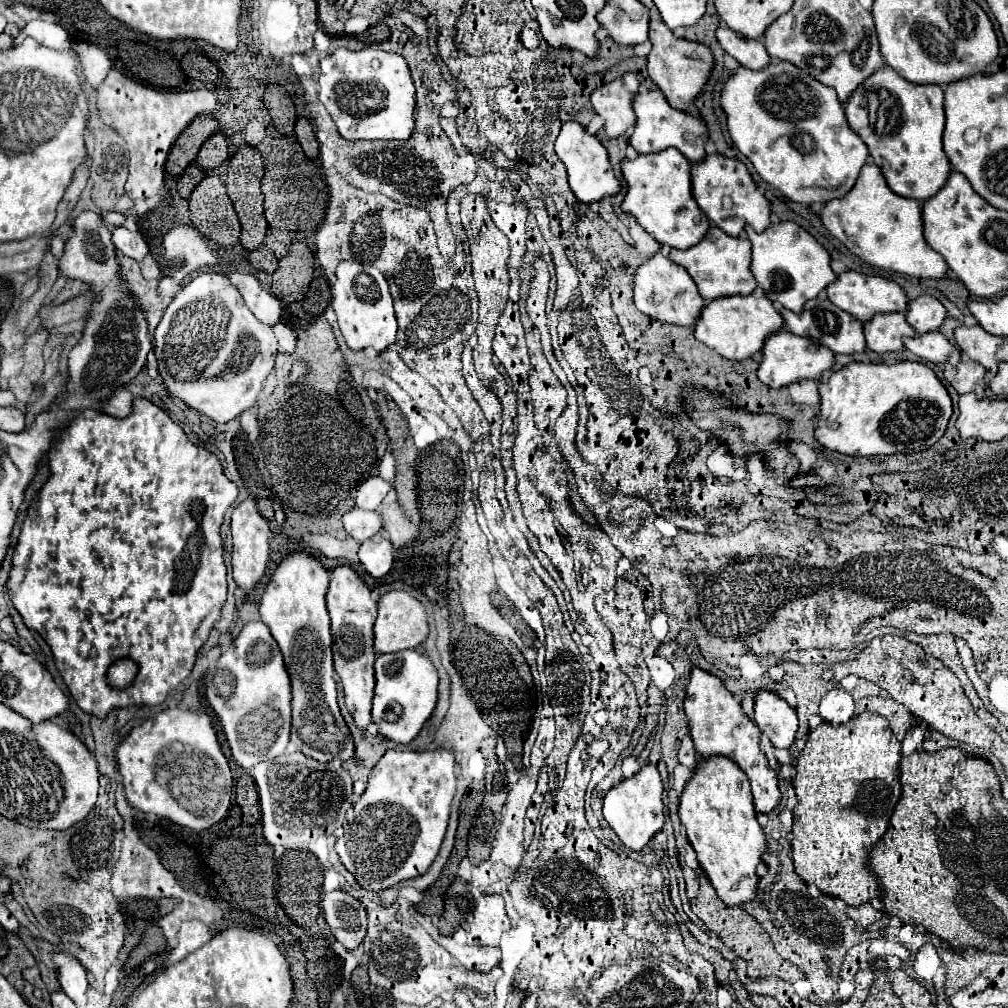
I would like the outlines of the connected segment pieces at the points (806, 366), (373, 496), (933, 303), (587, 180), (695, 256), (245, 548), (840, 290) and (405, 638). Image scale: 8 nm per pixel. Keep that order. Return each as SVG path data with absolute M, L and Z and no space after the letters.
M779 330L779 332L771 334L765 342L763 362L759 364L757 376L763 384L767 384L771 388L783 388L783 386L799 382L799 380L819 380L823 376L823 372L833 368L833 364L835 364L835 354L829 348L825 348L809 338L795 336L787 330Z
M379 476L365 480L357 490L357 508L377 510L377 506L389 494L389 490L393 490L393 486Z
M919 296L917 300L909 302L909 310L907 310L907 322L919 332L933 332L937 330L943 320L945 320L945 306L933 298L933 296Z
M579 122L563 124L561 134L555 142L555 150L557 150L557 156L561 158L561 162L567 168L571 190L581 202L593 204L593 202L599 202L605 196L613 196L621 190L621 182L617 180L615 172L613 172L613 166L609 164L607 148L599 142L597 136L589 134Z
M711 226L705 238L687 248L687 250L671 250L669 256L673 262L683 266L689 276L695 280L699 294L709 302L723 296L749 296L757 288L757 280L753 280L753 274L749 270L751 262L751 244L747 238L733 238L725 234L721 228Z
M245 498L231 516L231 534L233 534L233 578L243 590L251 590L265 574L269 558L269 524L259 514L253 498Z
M843 272L843 274L839 274L839 278L835 282L831 282L827 286L827 294L833 304L837 304L845 312L853 314L861 322L867 322L875 314L889 314L889 312L905 312L907 310L907 296L905 296L903 288L897 282L883 278L883 276Z
M403 590L387 592L379 600L379 616L375 622L375 650L377 654L387 652L399 652L405 648L417 648L421 646L429 636L429 624L427 624L427 612L423 604L413 598L411 594Z

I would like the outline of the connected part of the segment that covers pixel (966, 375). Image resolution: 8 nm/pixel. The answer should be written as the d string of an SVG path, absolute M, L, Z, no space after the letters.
M961 360L957 366L945 364L945 378L947 382L959 392L975 392L979 398L985 396L985 368L973 360Z

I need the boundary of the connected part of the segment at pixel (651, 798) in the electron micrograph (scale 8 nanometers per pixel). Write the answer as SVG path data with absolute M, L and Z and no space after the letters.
M645 764L635 776L623 778L613 786L603 800L603 816L621 842L631 850L643 850L643 846L663 828L663 782L655 764Z

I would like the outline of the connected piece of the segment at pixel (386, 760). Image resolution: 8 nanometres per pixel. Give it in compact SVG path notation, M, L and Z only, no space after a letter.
M449 750L433 754L385 752L371 770L367 790L353 806L353 820L345 822L345 834L335 844L339 860L361 888L381 892L427 872L447 830L455 784L457 764Z

